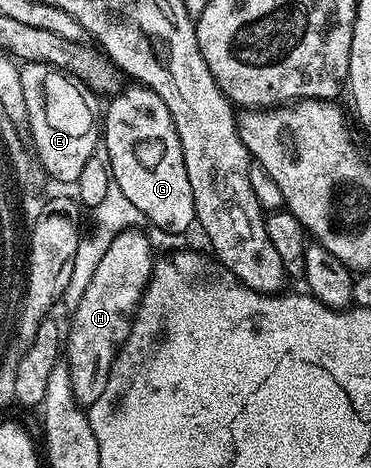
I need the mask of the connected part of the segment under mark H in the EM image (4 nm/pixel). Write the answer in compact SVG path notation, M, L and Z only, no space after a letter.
M132 229L122 231L113 239L98 262L81 301L75 311L70 312L71 324L65 327L65 366L71 378L73 397L84 409L96 406L102 400L99 398L108 394L107 382L115 356L120 354L121 345L131 335L139 300L143 298L143 290L151 279L153 254L151 243L143 233Z

